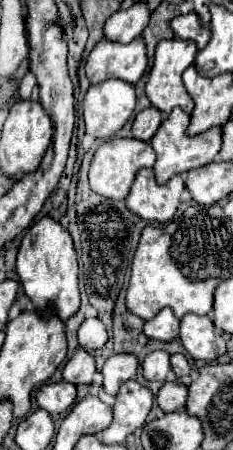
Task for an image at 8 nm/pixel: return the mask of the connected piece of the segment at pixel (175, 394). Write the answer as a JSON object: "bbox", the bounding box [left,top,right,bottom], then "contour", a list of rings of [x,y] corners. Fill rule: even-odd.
{"bbox":[157,379,187,413],"contour":[[[173,379],[163,383],[163,387],[157,393],[157,403],[165,413],[173,411],[185,411],[185,401],[187,401],[187,385]]]}

